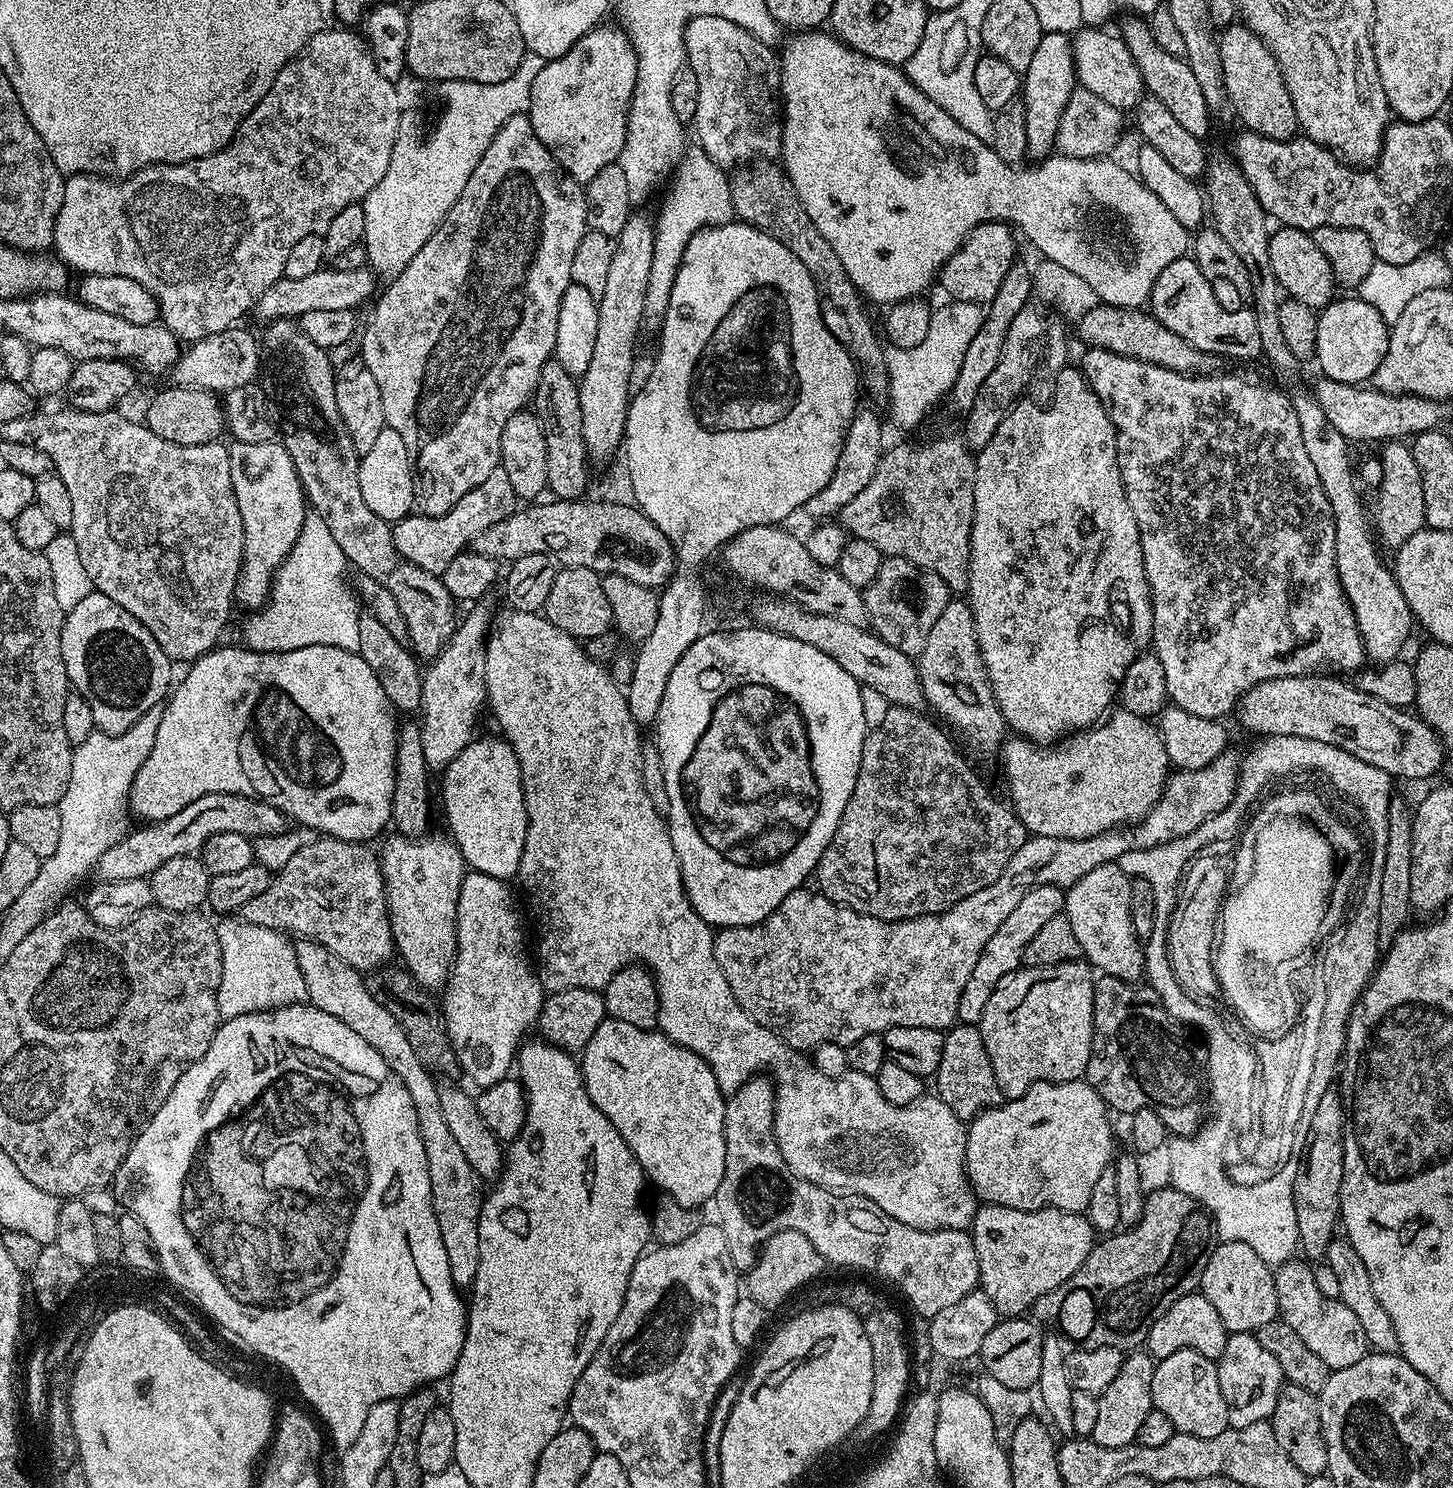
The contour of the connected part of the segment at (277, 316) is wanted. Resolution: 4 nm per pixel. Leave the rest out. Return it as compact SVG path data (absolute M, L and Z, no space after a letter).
M325 266L307 278L281 276L274 286L270 286L270 290L257 298L254 316L263 322L271 322L298 318L310 310L360 310L364 303L367 305L377 295L376 283L378 277L368 266L358 270L338 270L335 266Z

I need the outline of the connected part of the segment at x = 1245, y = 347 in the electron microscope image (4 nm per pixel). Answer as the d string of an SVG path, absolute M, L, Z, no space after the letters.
M1191 255L1170 262L1158 282L1154 282L1150 297L1150 312L1166 330L1174 330L1178 338L1186 338L1190 346L1207 352L1210 356L1219 356L1232 360L1252 360L1261 355L1260 338L1256 313L1251 307L1223 308L1216 297L1213 281L1202 274Z

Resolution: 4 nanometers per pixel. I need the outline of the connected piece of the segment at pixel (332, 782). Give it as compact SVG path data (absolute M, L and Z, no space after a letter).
M217 646L211 652L207 652L204 656L199 656L196 660L191 661L188 673L184 677L179 677L178 683L171 689L170 695L164 704L164 713L162 714L162 722L158 722L158 738L154 738L154 746L150 746L150 754L146 758L146 762L142 762L142 770L138 770L138 774L132 783L132 789L128 795L128 807L133 817L141 816L141 821L155 822L157 820L165 820L173 814L178 814L178 810L186 810L186 806L190 806L190 802L198 802L198 798L202 798L202 794L218 794L225 792L226 794L242 794L246 798L254 798L266 802L270 806L274 806L278 810L282 810L282 814L291 818L297 825L313 828L318 834L333 840L351 840L353 842L372 842L372 839L383 830L389 827L392 818L392 795L394 794L394 774L396 773L396 730L398 727L398 716L394 711L391 702L386 698L386 690L382 690L382 685L378 683L378 678L374 678L374 670L370 670L370 666L366 666L366 662L360 656L360 653L350 650L342 650L338 646L302 646L298 650L286 650L285 652L255 652L253 648L247 646L239 646L240 648L224 648L225 646Z

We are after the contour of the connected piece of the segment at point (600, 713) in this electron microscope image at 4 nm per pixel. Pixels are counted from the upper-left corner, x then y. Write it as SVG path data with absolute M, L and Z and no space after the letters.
M504 610L504 613L499 613L498 619L495 621L494 627L488 637L486 644L486 686L484 691L486 693L486 704L490 709L492 708L492 716L496 719L496 724L501 728L503 739L508 741L508 745L514 750L514 754L518 758L520 763L520 769L522 770L522 786L524 787L524 801L526 802L526 814L528 815L528 829L526 830L526 842L524 843L524 849L522 850L522 858L520 859L520 870L518 873L518 881L524 887L524 896L528 899L528 908L532 911L532 916L536 919L536 940L534 936L534 956L538 961L538 975L540 978L540 984L544 988L545 993L551 994L554 992L561 992L562 990L570 990L571 988L594 988L597 990L604 989L610 982L610 978L619 968L624 968L628 964L635 964L642 962L644 967L652 973L652 977L656 979L656 989L658 990L658 998L660 999L660 1023L658 1025L659 1031L663 1032L665 1036L669 1036L675 1044L680 1044L686 1050L690 1050L694 1054L698 1054L709 1066L710 1070L714 1070L714 1078L718 1078L718 1086L726 1094L737 1092L744 1081L751 1080L757 1074L767 1074L774 1081L774 1087L776 1090L776 1109L774 1110L774 1134L776 1135L776 1141L778 1142L778 1150L782 1154L782 1158L786 1162L786 1166L791 1170L799 1180L805 1180L811 1184L817 1184L823 1188L830 1188L833 1190L839 1190L844 1194L855 1194L858 1196L865 1196L870 1202L874 1202L881 1208L886 1214L890 1214L890 1218L898 1218L898 1222L902 1222L906 1226L914 1226L918 1230L926 1230L927 1232L933 1232L934 1230L942 1230L943 1228L958 1228L961 1230L971 1229L972 1220L976 1217L976 1210L978 1207L978 1197L975 1192L972 1191L972 1183L968 1181L968 1172L964 1168L964 1155L966 1154L966 1138L968 1137L968 1129L965 1121L960 1117L955 1116L950 1110L950 1106L946 1106L946 1102L942 1102L939 1096L935 1094L925 1094L920 1097L919 1100L915 1100L910 1106L894 1106L890 1102L886 1102L886 1098L882 1098L882 1090L878 1090L878 1082L876 1077L867 1076L866 1074L858 1074L851 1070L844 1070L841 1076L827 1076L824 1072L819 1072L810 1061L807 1060L803 1051L791 1048L784 1039L780 1036L776 1036L766 1026L762 1026L758 1022L754 1022L754 1018L750 1018L750 1014L746 1014L746 1010L742 1010L742 1006L734 998L734 994L730 990L730 982L726 982L726 974L722 974L722 970L718 966L718 962L714 958L714 942L712 941L714 932L713 929L697 914L694 910L694 906L690 906L688 901L688 895L684 889L684 883L682 882L682 870L680 869L680 863L678 862L678 854L674 850L674 842L670 838L668 833L668 825L665 817L658 814L658 810L654 810L654 802L650 802L650 794L646 794L646 786L642 786L642 770L640 769L640 745L642 743L641 725L636 723L635 718L630 714L630 706L628 705L628 697L625 689L618 683L615 675L611 671L608 672L603 663L598 660L591 660L587 654L587 651L582 647L581 641L576 637L566 634L562 630L558 630L558 626L554 626L549 620L544 617L540 612L518 612L515 610Z

